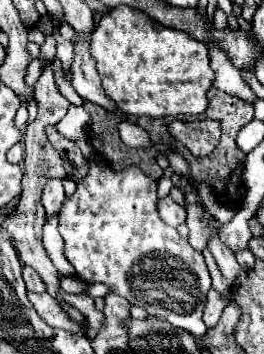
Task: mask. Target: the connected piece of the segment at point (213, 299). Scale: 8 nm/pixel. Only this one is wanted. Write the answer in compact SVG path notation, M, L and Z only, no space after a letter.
M211 289L207 295L207 305L205 305L205 315L203 315L207 329L213 329L219 323L219 317L221 317L221 311L225 305L227 305L227 299L223 301L221 295L215 289Z

